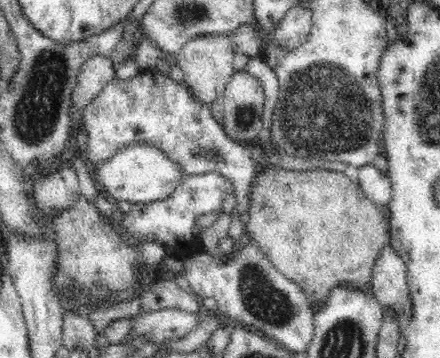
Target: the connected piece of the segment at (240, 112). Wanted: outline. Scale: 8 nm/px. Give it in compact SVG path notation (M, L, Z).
M245 69L233 73L222 98L224 116L221 124L226 135L243 143L257 137L263 127L261 82Z

